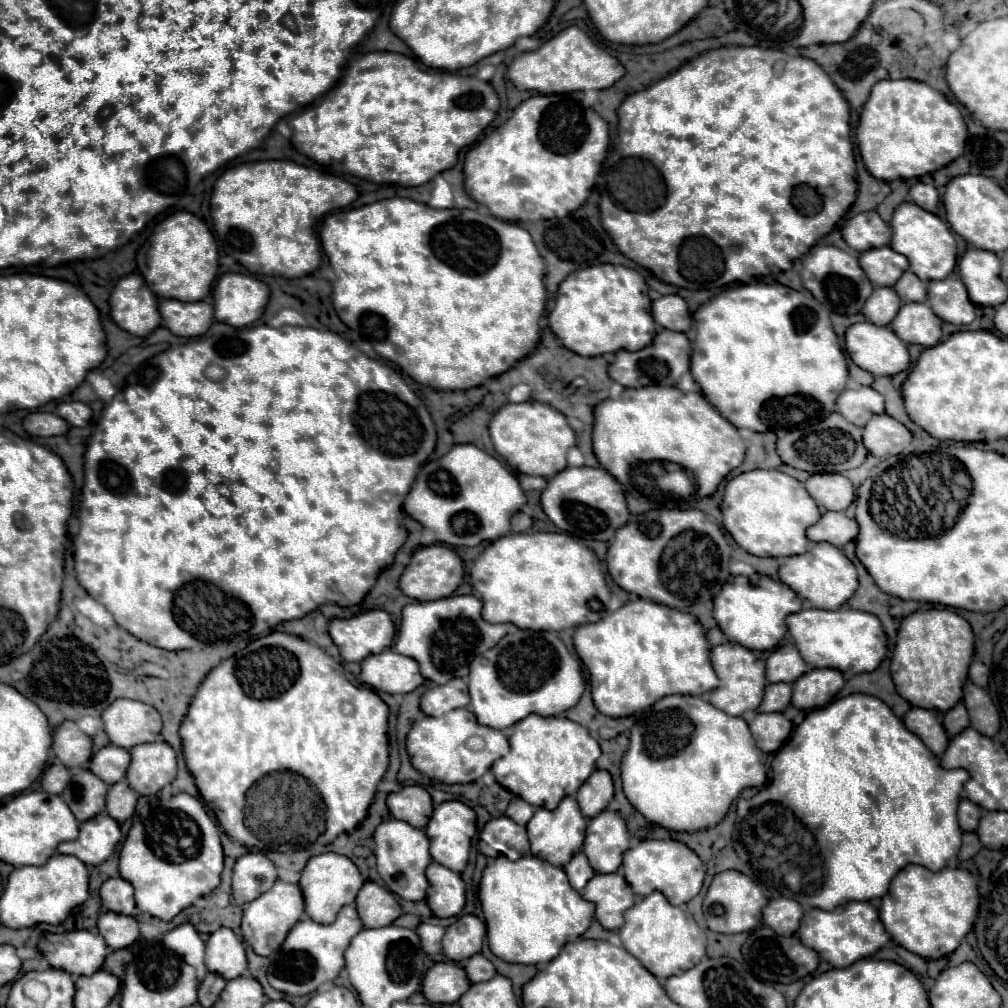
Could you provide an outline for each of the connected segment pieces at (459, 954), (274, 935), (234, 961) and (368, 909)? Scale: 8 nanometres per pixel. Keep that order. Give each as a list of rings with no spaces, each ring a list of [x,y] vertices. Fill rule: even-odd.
[[[462,915],[446,929],[442,939],[442,951],[452,961],[468,959],[480,953],[486,935],[486,925],[476,915]]]
[[[278,879],[270,891],[262,893],[256,901],[248,903],[246,907],[242,915],[242,935],[246,937],[248,945],[254,949],[256,955],[268,957],[272,951],[280,949],[284,937],[288,935],[288,929],[292,929],[292,925],[296,925],[296,921],[300,921],[300,917],[304,915],[304,895],[300,893],[300,885],[284,883]],[[246,907],[248,907],[248,923],[246,923]]]
[[[220,927],[206,943],[206,967],[212,973],[222,975],[226,981],[240,977],[246,971],[244,945],[238,941],[232,929]]]
[[[366,881],[356,897],[356,907],[364,927],[392,925],[400,915],[402,907],[396,895],[372,881]]]

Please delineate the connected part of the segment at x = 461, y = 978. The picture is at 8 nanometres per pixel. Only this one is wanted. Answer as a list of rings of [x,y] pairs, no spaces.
[[[436,963],[422,981],[422,993],[430,1003],[456,1003],[470,987],[462,967],[454,963]]]

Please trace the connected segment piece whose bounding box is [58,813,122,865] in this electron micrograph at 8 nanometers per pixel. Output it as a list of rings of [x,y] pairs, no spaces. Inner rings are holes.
[[[100,813],[92,821],[84,821],[78,839],[60,843],[58,851],[62,855],[74,855],[86,865],[100,865],[114,853],[120,839],[118,823],[108,813]]]

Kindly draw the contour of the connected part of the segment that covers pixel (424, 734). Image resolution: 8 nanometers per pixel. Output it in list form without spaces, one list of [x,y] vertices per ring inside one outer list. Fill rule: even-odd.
[[[454,709],[440,717],[424,717],[416,721],[408,733],[406,749],[412,765],[440,783],[472,783],[480,779],[496,759],[510,751],[502,731],[480,725],[470,709]],[[470,741],[476,741],[476,745],[470,747]]]

